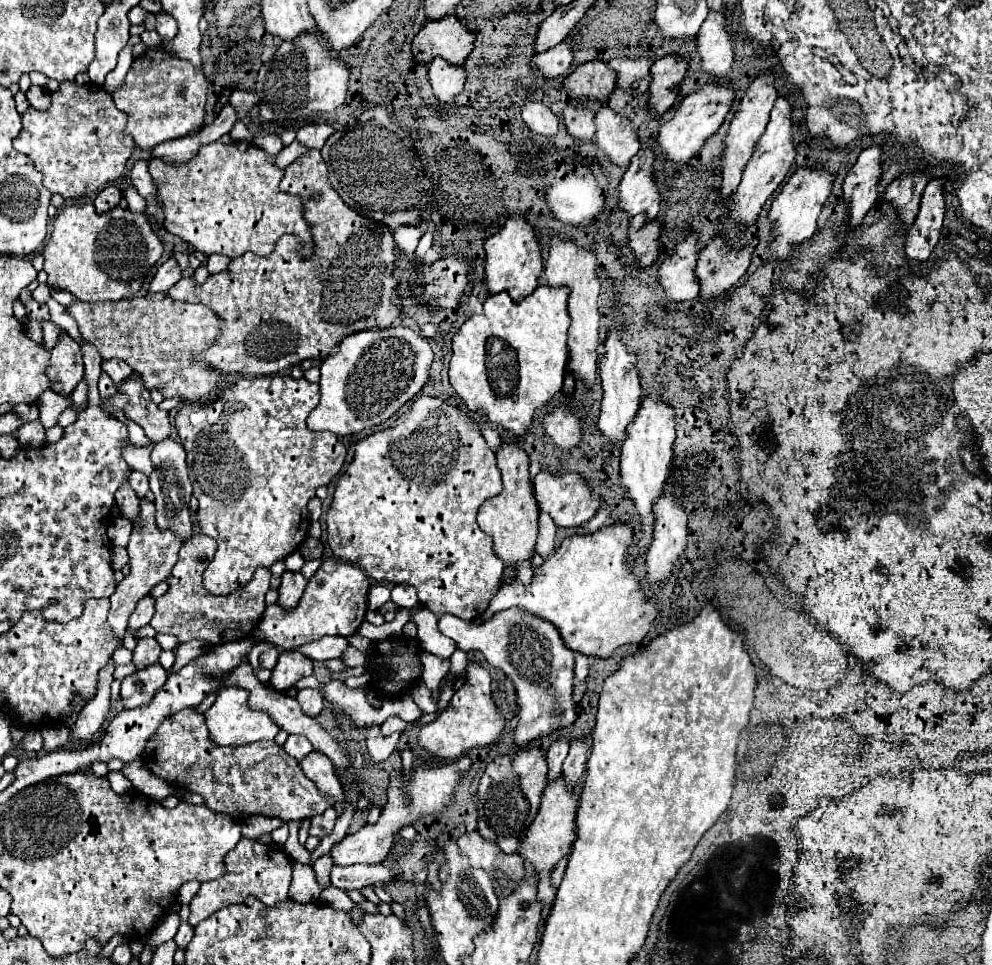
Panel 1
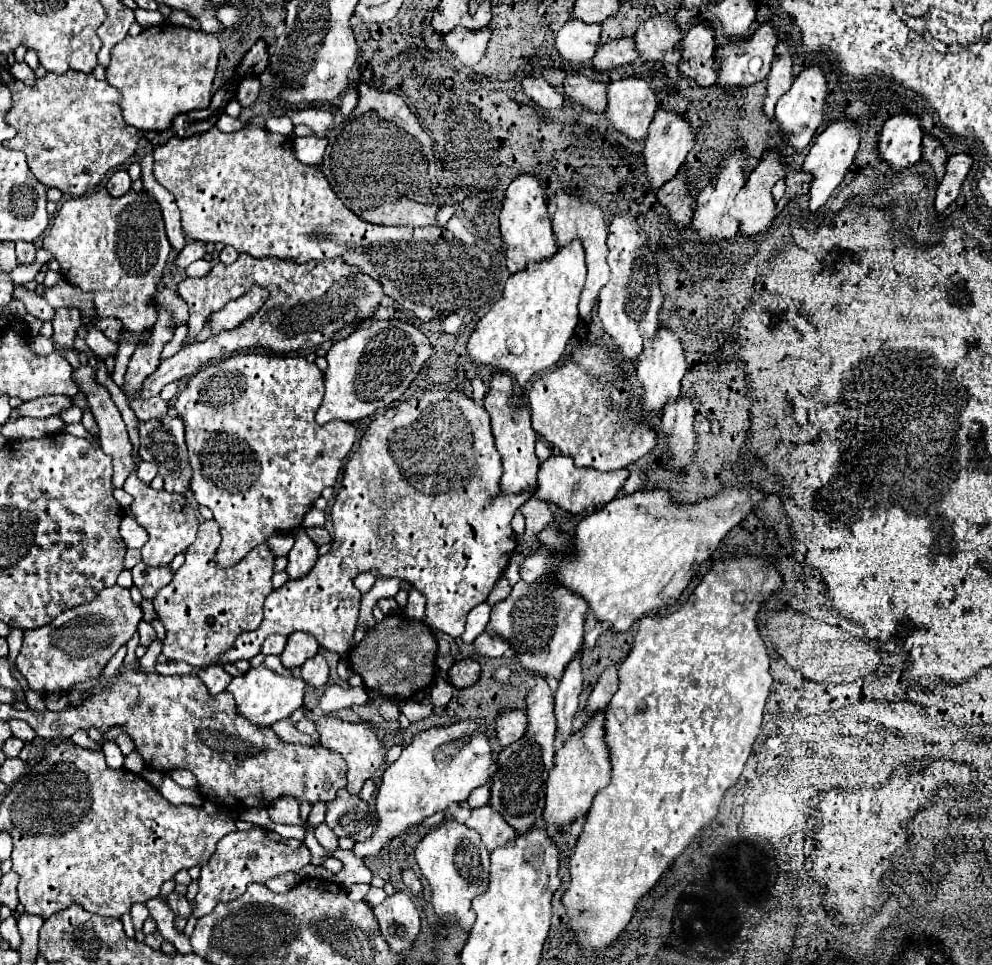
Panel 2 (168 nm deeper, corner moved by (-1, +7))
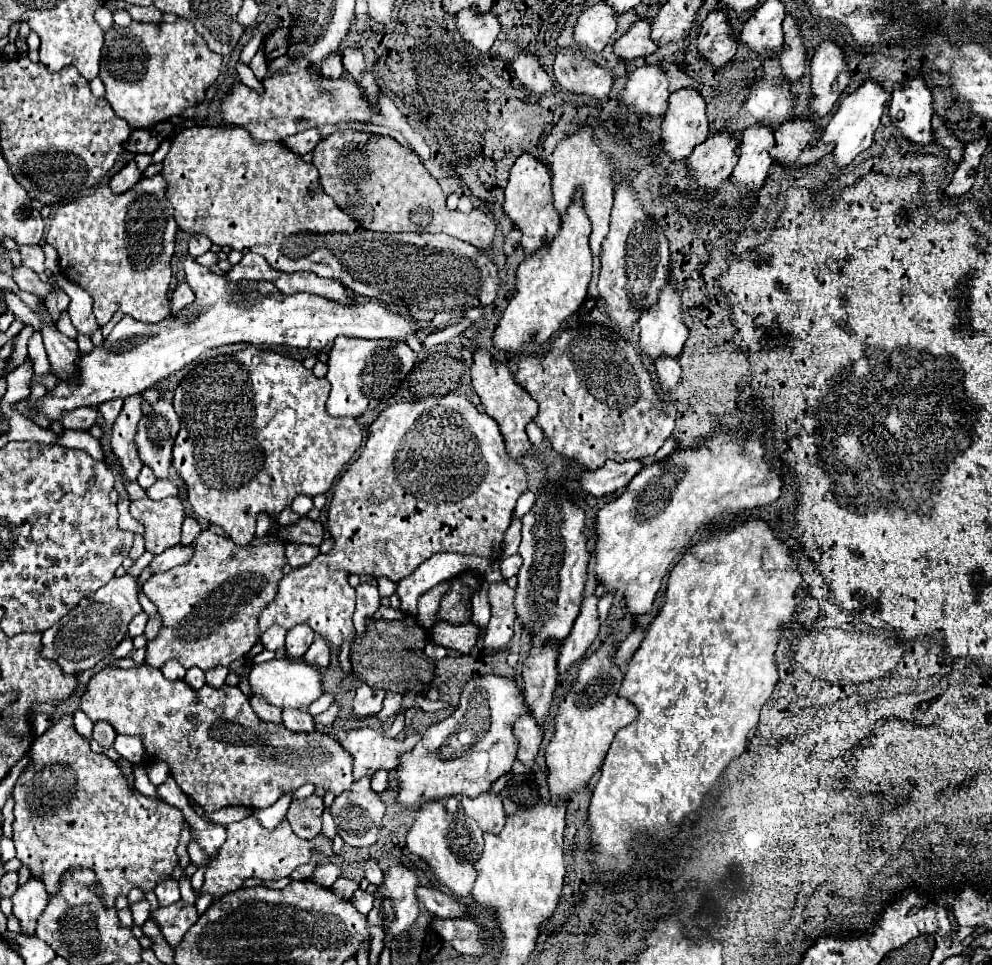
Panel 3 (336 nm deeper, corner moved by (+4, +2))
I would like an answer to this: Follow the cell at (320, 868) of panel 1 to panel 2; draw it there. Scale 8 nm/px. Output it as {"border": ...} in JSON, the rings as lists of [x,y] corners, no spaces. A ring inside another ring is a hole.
{"border":[[[321,823],[317,829],[315,829],[315,837],[317,841],[329,849],[329,851],[335,851],[339,845],[337,845],[337,835],[333,833],[333,829],[327,825],[327,823]]]}

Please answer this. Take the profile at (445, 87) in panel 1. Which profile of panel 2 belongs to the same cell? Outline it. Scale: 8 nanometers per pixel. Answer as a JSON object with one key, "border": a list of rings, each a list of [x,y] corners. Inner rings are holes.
{"border":[[[489,25],[481,27],[477,31],[471,31],[465,27],[455,27],[453,31],[449,31],[445,35],[445,45],[447,45],[447,51],[451,51],[457,57],[459,63],[473,67],[483,57],[489,37],[491,37]]]}

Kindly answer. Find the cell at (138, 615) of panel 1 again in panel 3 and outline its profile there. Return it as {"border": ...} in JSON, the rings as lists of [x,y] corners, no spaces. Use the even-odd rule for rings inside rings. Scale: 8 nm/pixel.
{"border":[[[178,544],[176,548],[170,548],[170,550],[166,550],[164,554],[154,556],[154,560],[150,562],[150,572],[152,572],[152,574],[166,572],[166,570],[170,570],[170,568],[174,568],[174,566],[186,562],[190,556],[192,556],[192,546],[186,546],[186,548],[184,548],[182,544]]]}

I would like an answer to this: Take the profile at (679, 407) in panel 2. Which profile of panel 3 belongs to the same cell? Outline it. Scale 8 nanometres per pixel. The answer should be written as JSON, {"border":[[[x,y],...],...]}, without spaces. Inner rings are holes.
{"border":[[[660,358],[660,360],[656,360],[656,370],[658,370],[658,380],[660,380],[662,392],[676,390],[678,382],[680,382],[680,376],[682,376],[678,360]]]}

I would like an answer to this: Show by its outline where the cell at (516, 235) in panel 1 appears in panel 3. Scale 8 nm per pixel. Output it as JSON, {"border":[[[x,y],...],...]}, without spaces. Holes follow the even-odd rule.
{"border":[[[522,154],[510,170],[510,178],[508,178],[504,192],[506,192],[504,212],[514,222],[514,228],[518,228],[522,232],[520,246],[524,248],[524,252],[528,256],[532,256],[532,252],[538,252],[540,248],[550,244],[550,240],[556,236],[556,232],[560,228],[560,216],[556,214],[556,210],[552,206],[548,166],[538,162],[532,154]]]}

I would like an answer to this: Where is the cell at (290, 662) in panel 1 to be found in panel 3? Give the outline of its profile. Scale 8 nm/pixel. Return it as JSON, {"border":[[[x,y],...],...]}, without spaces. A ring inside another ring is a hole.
{"border":[[[298,624],[288,630],[286,634],[286,656],[288,658],[302,658],[314,640],[314,632],[306,624]]]}

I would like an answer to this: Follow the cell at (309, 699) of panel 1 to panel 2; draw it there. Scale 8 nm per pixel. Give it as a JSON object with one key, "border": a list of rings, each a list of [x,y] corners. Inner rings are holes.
{"border":[[[317,653],[315,657],[307,659],[301,665],[301,677],[307,679],[307,685],[313,689],[323,689],[327,679],[329,679],[329,665],[325,661],[325,657],[321,653]]]}

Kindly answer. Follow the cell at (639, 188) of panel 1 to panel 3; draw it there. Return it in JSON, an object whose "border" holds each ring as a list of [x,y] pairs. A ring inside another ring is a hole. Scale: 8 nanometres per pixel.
{"border":[[[678,90],[668,100],[668,110],[662,120],[662,152],[672,162],[682,162],[694,146],[708,138],[708,118],[704,100],[696,90]]]}

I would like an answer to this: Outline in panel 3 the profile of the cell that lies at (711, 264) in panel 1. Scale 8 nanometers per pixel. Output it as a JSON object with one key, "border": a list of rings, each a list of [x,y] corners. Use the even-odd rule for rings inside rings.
{"border":[[[792,120],[782,124],[776,132],[776,146],[770,156],[782,168],[802,168],[816,164],[820,158],[832,152],[832,146],[820,142],[820,130],[806,120]]]}

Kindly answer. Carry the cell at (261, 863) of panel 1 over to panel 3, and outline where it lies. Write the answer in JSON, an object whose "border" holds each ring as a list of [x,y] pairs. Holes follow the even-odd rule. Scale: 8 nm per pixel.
{"border":[[[248,816],[240,822],[228,824],[226,826],[228,836],[226,842],[220,846],[218,854],[212,858],[212,862],[206,868],[206,880],[200,890],[200,894],[208,894],[214,900],[222,898],[224,894],[236,892],[238,888],[244,886],[244,880],[248,878],[262,878],[262,880],[280,880],[290,876],[298,866],[310,862],[310,850],[316,848],[324,856],[332,856],[332,842],[326,840],[322,834],[316,836],[314,840],[304,840],[296,836],[290,830],[290,824],[284,820],[276,830],[266,830],[262,828],[256,818]]]}

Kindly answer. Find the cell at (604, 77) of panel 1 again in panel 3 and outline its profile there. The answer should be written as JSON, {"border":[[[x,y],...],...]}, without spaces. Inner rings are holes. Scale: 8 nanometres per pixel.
{"border":[[[638,20],[630,26],[630,30],[616,40],[614,54],[622,60],[634,60],[640,56],[650,56],[656,50],[656,44],[650,38],[650,22]]]}

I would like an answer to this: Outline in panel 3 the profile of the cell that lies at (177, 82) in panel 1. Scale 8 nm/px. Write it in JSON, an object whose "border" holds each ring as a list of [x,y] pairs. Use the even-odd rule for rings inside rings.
{"border":[[[178,18],[174,24],[146,24],[134,20],[128,28],[114,26],[106,32],[100,78],[106,86],[106,100],[110,100],[116,116],[138,130],[152,128],[204,102],[206,88],[220,74],[220,64],[222,56],[208,50],[192,22],[184,18]]]}

